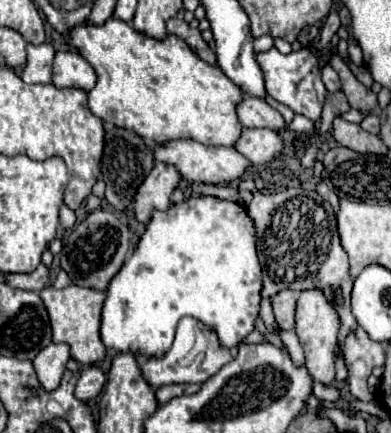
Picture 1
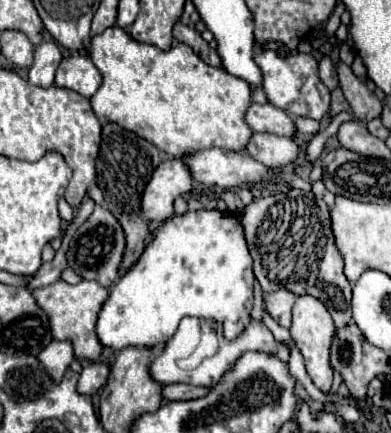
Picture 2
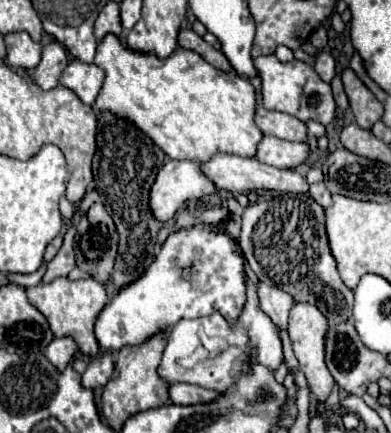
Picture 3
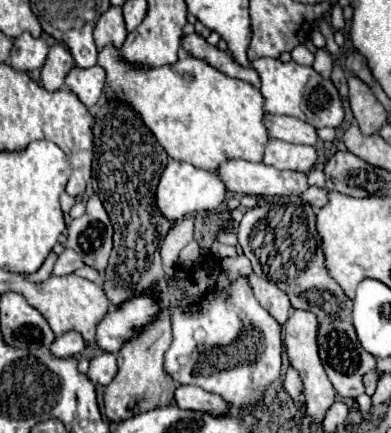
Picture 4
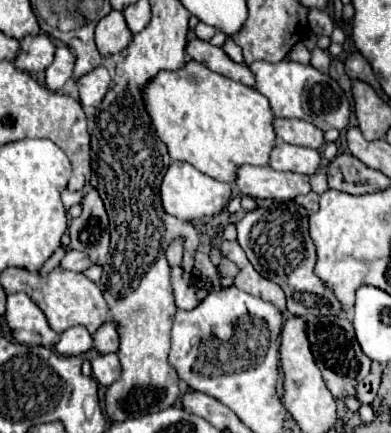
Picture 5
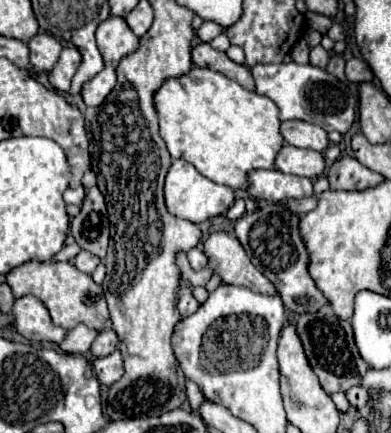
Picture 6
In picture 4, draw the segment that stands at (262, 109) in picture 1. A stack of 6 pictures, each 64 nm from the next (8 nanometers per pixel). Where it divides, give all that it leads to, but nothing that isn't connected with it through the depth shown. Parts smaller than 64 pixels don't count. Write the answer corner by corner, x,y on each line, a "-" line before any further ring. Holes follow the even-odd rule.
264,114
264,126
270,138
278,138
284,142
294,144
314,144
318,140
316,128
308,122
302,122
292,116
278,116
278,114

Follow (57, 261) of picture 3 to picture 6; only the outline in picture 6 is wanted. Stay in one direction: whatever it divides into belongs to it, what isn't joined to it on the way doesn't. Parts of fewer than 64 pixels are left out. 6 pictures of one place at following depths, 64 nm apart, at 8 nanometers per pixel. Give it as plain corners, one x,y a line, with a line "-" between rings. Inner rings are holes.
80,252
78,256
74,256
72,260
68,260
74,268
78,268
80,272
86,272
86,274
90,274
90,272
94,272
94,268
100,264
100,258
96,258
96,256
92,256
90,252

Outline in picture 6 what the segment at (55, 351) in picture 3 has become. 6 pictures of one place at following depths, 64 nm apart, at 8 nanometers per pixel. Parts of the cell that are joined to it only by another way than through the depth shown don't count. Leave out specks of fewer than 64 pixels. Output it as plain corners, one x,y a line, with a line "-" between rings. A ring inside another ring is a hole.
78,324
76,328
66,332
66,338
62,340
60,348
66,354
86,354
96,338
98,330
90,330
86,324

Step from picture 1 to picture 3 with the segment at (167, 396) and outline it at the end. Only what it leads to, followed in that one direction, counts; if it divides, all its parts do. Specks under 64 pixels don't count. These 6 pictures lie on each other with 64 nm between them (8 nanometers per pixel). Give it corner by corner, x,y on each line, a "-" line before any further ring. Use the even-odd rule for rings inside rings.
170,384
170,400
174,404
200,404
200,402
210,402
214,400
218,394
200,386
192,386
192,384

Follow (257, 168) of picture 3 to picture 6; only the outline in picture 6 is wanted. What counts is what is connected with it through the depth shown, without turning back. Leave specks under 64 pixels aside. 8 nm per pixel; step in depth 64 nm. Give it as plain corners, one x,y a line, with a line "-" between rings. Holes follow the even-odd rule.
252,170
248,172
248,194
272,202
312,196
312,180
304,176
284,174
280,170

